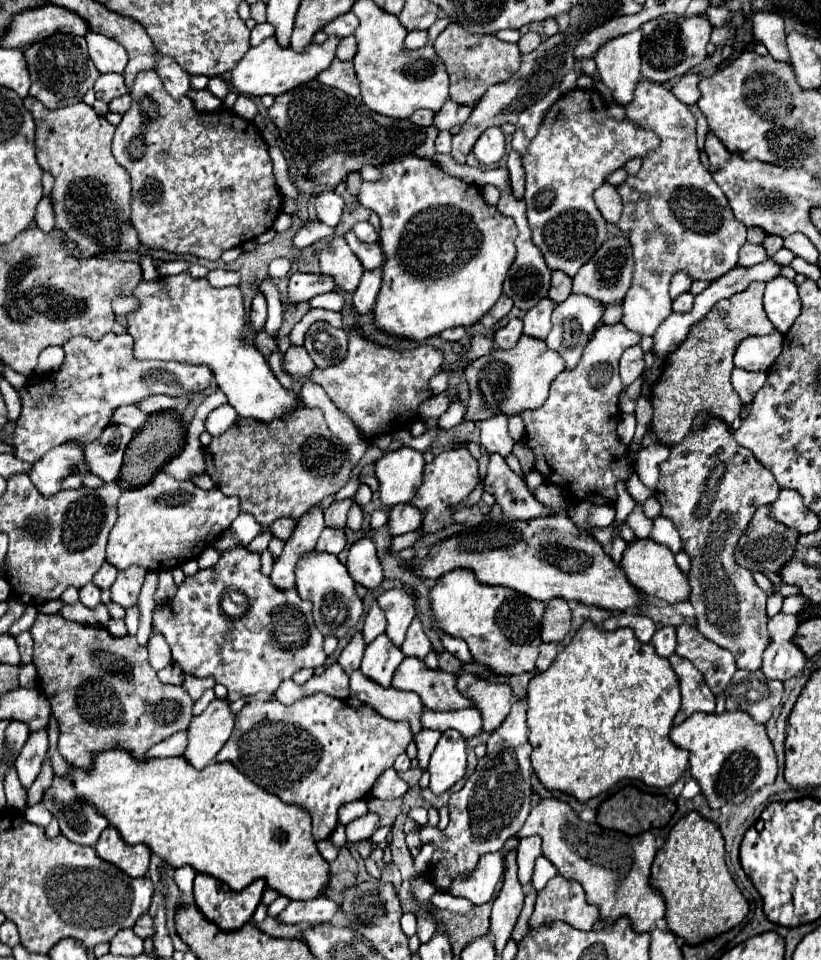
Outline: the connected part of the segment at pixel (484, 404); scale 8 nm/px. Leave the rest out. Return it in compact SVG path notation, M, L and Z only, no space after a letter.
M521 335L519 343L509 351L493 351L485 357L475 359L465 367L465 375L471 389L465 421L483 421L497 413L515 415L525 409L537 409L545 403L549 383L565 369L559 353L553 353L545 341Z

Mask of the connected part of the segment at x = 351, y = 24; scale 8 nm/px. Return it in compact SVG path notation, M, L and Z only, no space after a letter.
M349 11L349 13L343 13L341 17L335 17L333 21L329 21L329 25L325 25L325 27L323 27L323 31L325 31L327 35L349 37L349 35L353 35L353 33L355 33L357 25L359 25L357 17Z

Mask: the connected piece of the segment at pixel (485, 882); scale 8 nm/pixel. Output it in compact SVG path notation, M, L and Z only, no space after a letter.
M513 836L506 841L501 851L483 855L477 871L475 871L469 879L455 881L455 885L451 887L449 893L455 895L455 897L465 897L465 899L473 901L475 905L487 903L487 901L493 897L497 883L501 881L501 873L503 873L503 853L509 851L509 849L513 849L519 841L520 839Z

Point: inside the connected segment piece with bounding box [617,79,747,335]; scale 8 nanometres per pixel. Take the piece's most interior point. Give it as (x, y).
(679, 219)

